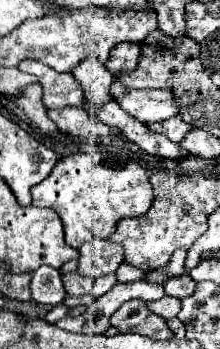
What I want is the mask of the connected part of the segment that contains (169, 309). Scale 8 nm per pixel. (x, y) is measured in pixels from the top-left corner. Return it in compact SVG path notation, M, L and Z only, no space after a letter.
M164 295L160 301L150 301L146 303L148 309L164 319L170 319L170 317L176 317L176 313L180 311L180 299L174 299L174 297L168 297Z

